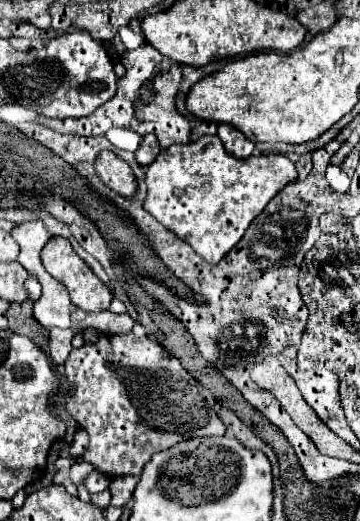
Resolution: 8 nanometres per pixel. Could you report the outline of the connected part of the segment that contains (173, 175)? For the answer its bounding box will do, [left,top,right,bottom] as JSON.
[145,136,297,264]

